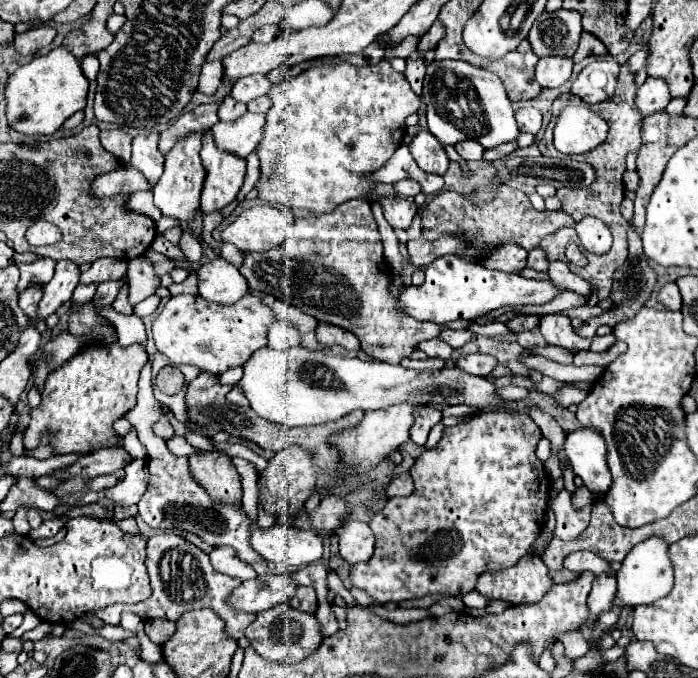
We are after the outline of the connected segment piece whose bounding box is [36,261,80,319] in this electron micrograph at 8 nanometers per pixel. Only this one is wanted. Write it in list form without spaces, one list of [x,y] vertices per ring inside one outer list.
[[[58,261],[56,269],[54,269],[52,281],[44,285],[44,295],[42,295],[40,303],[38,303],[36,317],[38,319],[46,319],[62,303],[70,301],[72,291],[78,285],[78,277],[80,277],[80,269],[74,263],[70,263],[70,261]]]

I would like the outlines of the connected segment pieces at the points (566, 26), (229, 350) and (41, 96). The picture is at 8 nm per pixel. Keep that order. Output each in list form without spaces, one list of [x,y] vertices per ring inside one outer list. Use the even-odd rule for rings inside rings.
[[[558,9],[554,13],[544,11],[536,25],[532,25],[528,41],[538,57],[572,57],[582,33],[580,13]]]
[[[200,295],[170,297],[162,313],[152,325],[156,349],[172,363],[190,363],[200,371],[222,375],[224,371],[244,365],[248,357],[266,347],[266,333],[276,319],[274,311],[266,307],[260,297],[244,295],[234,305],[220,305],[204,301]]]
[[[56,47],[48,55],[34,57],[8,77],[4,91],[8,125],[22,135],[52,135],[70,115],[86,107],[86,93],[88,79],[80,69],[80,61],[68,49]]]

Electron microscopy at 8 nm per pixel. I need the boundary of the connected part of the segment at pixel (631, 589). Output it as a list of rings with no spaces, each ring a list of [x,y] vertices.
[[[650,537],[646,541],[640,541],[622,561],[620,571],[616,573],[618,577],[618,591],[616,597],[612,601],[612,609],[606,613],[600,613],[600,617],[596,617],[594,627],[592,627],[592,635],[590,635],[590,649],[598,651],[598,645],[602,641],[602,637],[618,623],[618,617],[622,613],[622,609],[626,607],[636,607],[636,605],[650,605],[662,597],[666,597],[672,591],[674,585],[674,571],[672,571],[672,561],[668,557],[668,543],[662,537]]]

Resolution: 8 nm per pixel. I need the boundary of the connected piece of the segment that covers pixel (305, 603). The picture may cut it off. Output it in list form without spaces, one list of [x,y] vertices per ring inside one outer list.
[[[300,587],[296,591],[296,597],[292,597],[290,601],[292,607],[296,607],[298,611],[306,611],[306,613],[316,613],[318,609],[318,603],[316,603],[316,591],[314,589],[308,589],[308,587]]]

